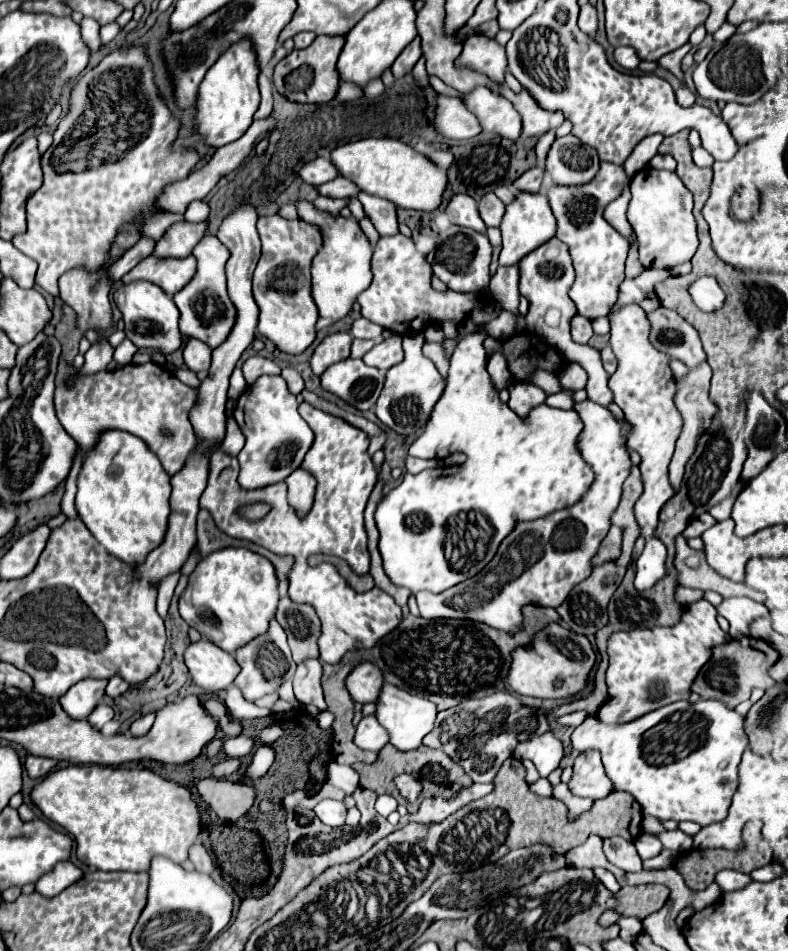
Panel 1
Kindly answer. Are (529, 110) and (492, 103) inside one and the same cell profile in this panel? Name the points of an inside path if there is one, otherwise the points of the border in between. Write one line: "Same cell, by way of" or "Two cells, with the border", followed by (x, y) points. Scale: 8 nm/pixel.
Two cells, with the border (491, 88), (512, 102), (520, 113), (522, 121), (521, 137)

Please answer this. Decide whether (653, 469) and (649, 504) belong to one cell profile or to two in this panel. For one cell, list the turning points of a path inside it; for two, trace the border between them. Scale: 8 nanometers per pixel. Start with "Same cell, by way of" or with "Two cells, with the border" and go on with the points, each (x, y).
Same cell, by way of (649, 487)

